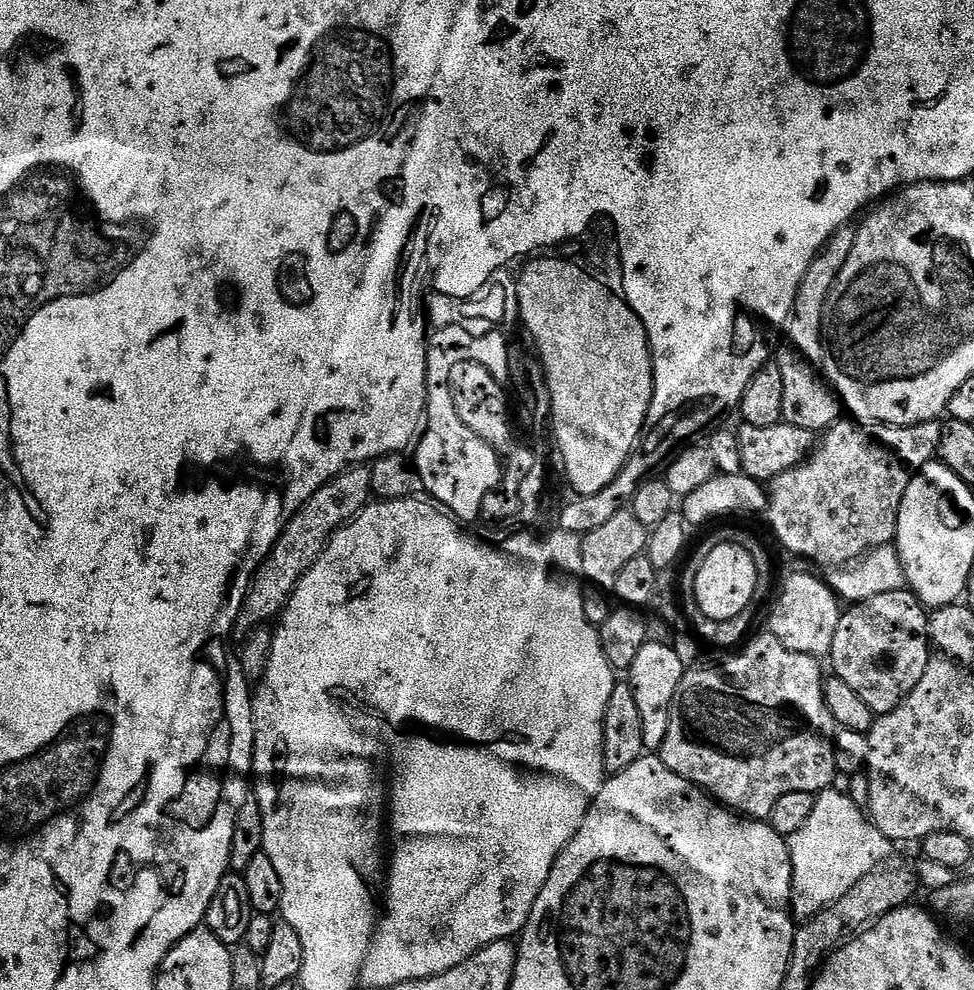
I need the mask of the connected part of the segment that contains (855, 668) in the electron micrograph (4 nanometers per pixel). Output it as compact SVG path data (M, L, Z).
M911 591L891 592L890 594L878 594L869 600L862 600L851 605L852 608L841 615L838 622L838 630L834 630L834 642L832 643L832 651L830 653L830 661L832 660L832 668L835 679L846 682L846 686L850 686L850 690L854 690L854 694L858 694L862 698L862 702L866 702L866 706L870 706L873 714L883 714L894 710L905 698L910 694L910 690L914 690L914 686L918 686L918 682L922 682L922 674L926 674L926 666L930 655L930 641L928 639L928 622L929 613L926 611L925 605L916 599Z

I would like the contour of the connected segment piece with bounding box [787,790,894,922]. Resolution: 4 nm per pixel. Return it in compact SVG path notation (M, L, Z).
M825 790L817 795L814 811L798 834L787 837L792 855L792 907L795 919L807 922L840 901L856 884L866 879L894 848L860 808L844 792Z

